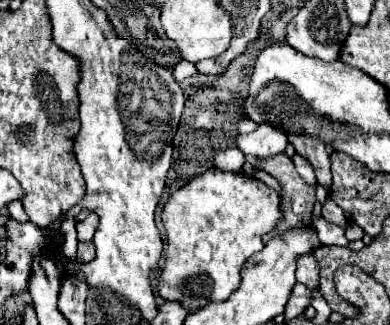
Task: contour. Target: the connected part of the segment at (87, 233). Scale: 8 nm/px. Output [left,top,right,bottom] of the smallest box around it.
[76,211,98,241]

